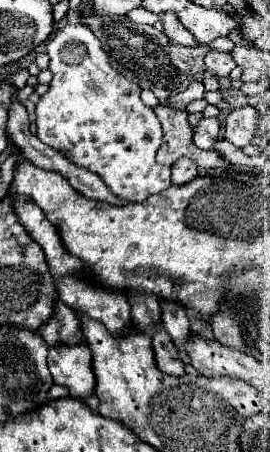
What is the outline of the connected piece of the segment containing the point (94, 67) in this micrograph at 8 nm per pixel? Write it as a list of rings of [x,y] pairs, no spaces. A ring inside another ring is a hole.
[[[66,24],[60,28],[46,44],[46,52],[54,78],[50,90],[36,104],[36,136],[50,148],[64,152],[74,164],[96,172],[104,184],[124,200],[144,202],[148,196],[166,190],[170,186],[170,168],[158,166],[156,162],[156,152],[162,144],[162,128],[154,110],[142,104],[142,88],[128,82],[110,66],[98,38],[82,24]]]

